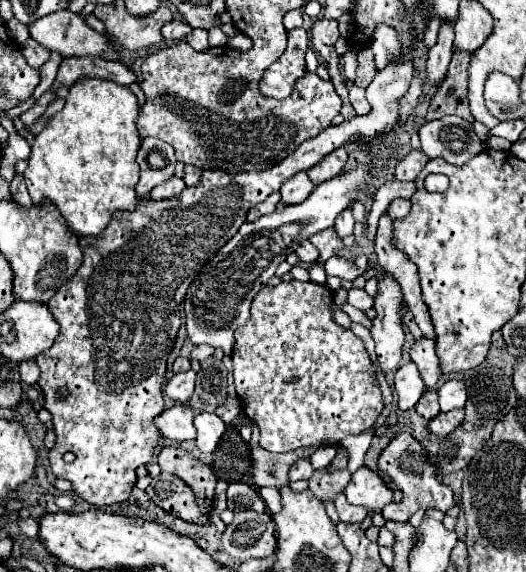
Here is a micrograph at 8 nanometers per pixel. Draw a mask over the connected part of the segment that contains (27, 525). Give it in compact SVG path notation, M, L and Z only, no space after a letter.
M29 516L29 518L19 518L17 524L19 524L19 528L23 530L25 536L29 536L29 538L37 538L37 532L39 532L39 528L37 528L37 520L33 520L33 518Z

